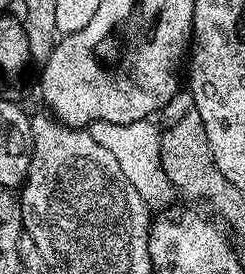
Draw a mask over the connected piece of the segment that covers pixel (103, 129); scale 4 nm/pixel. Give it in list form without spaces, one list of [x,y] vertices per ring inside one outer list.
[[[146,119],[135,123],[107,123],[95,121],[88,126],[89,134],[100,143],[106,151],[119,162],[124,177],[130,181],[131,187],[139,191],[145,204],[154,210],[161,211],[170,204],[169,199],[175,195],[175,190],[169,184],[167,175],[161,166],[161,134],[160,128],[153,126],[152,120]]]

